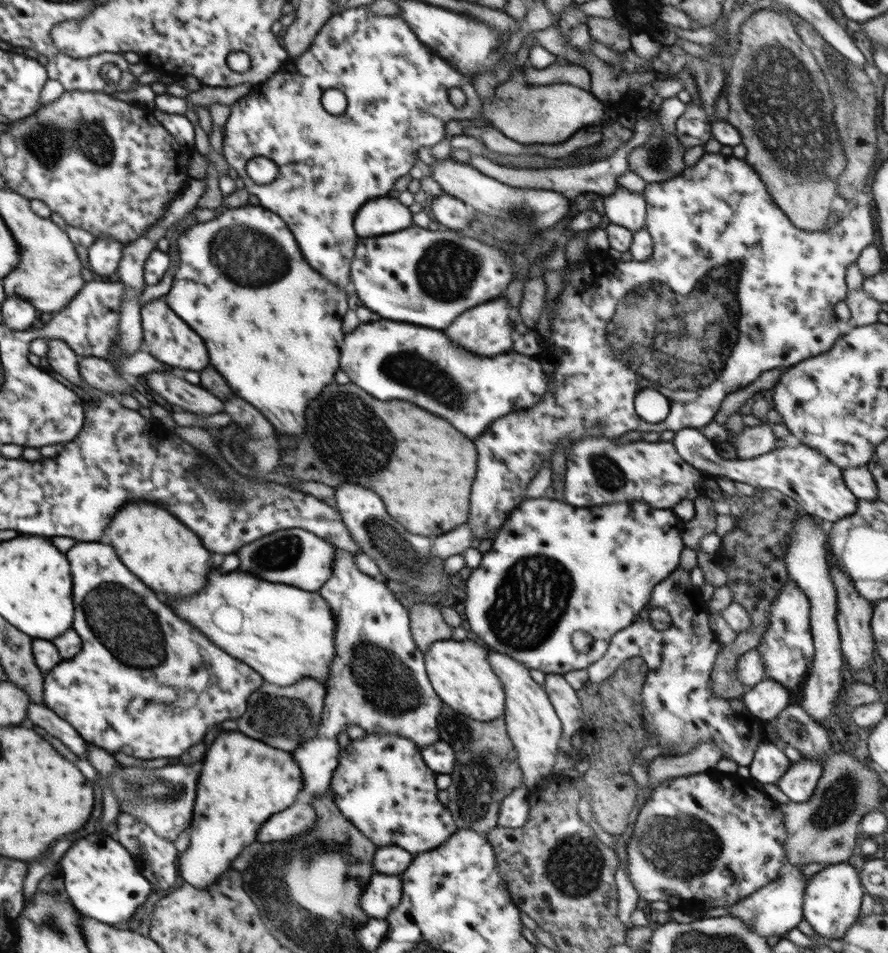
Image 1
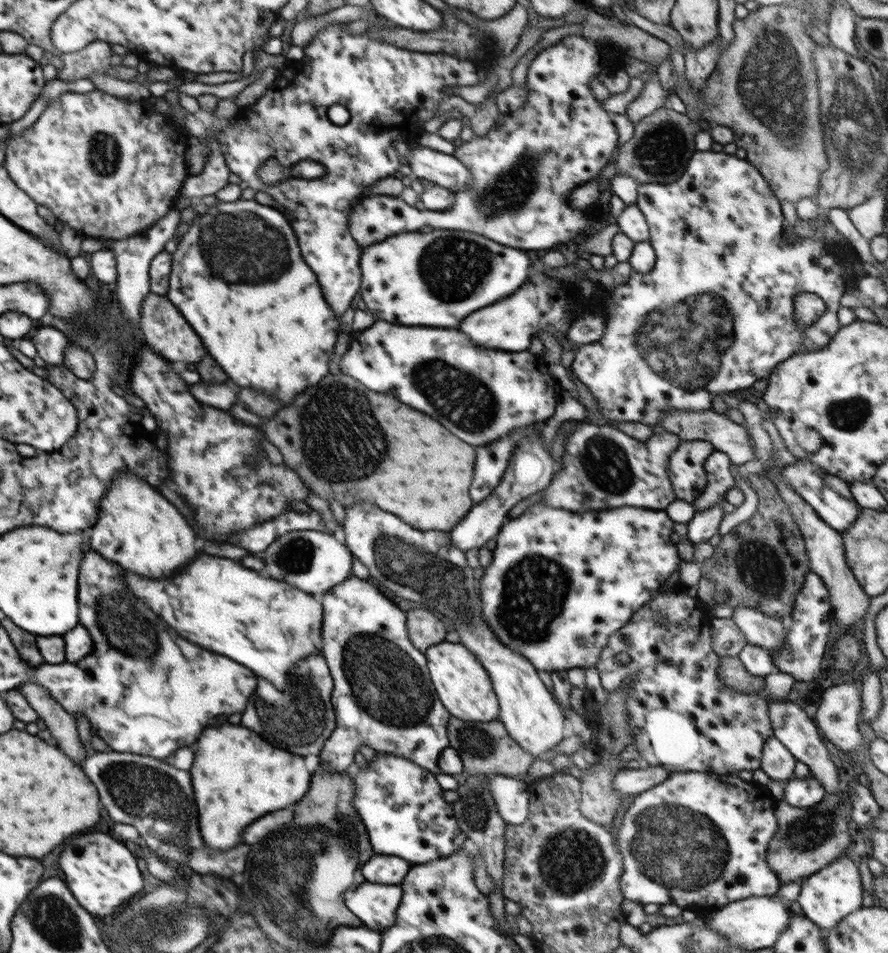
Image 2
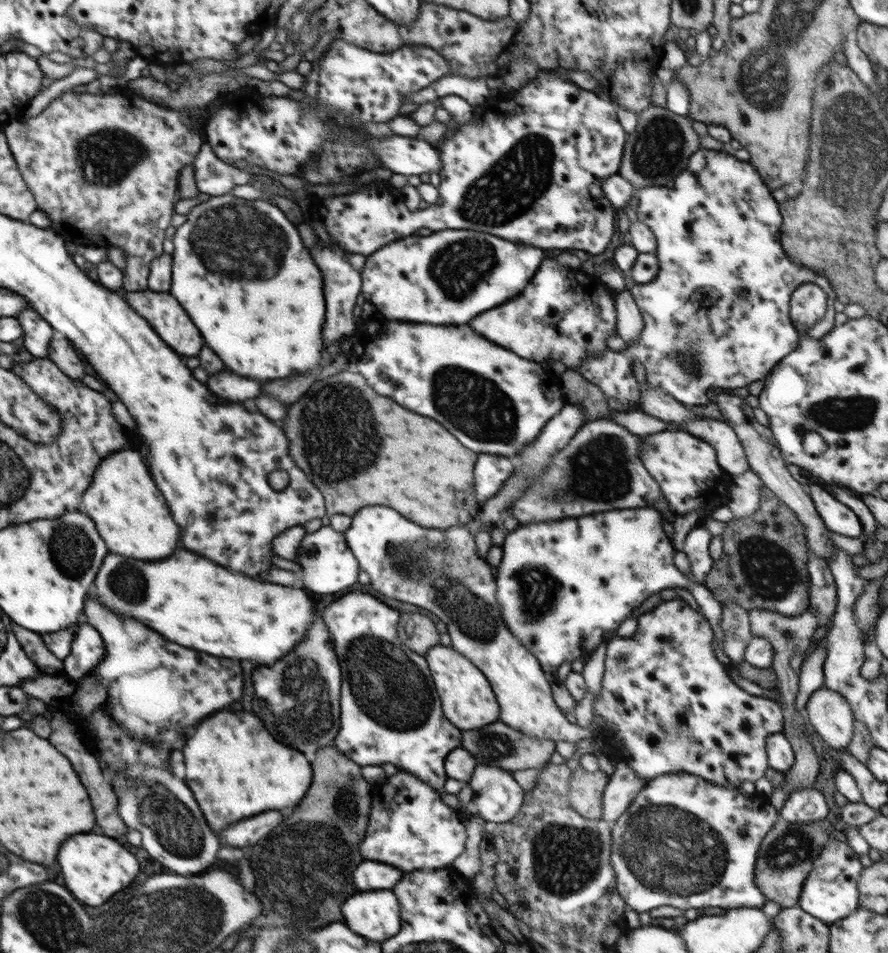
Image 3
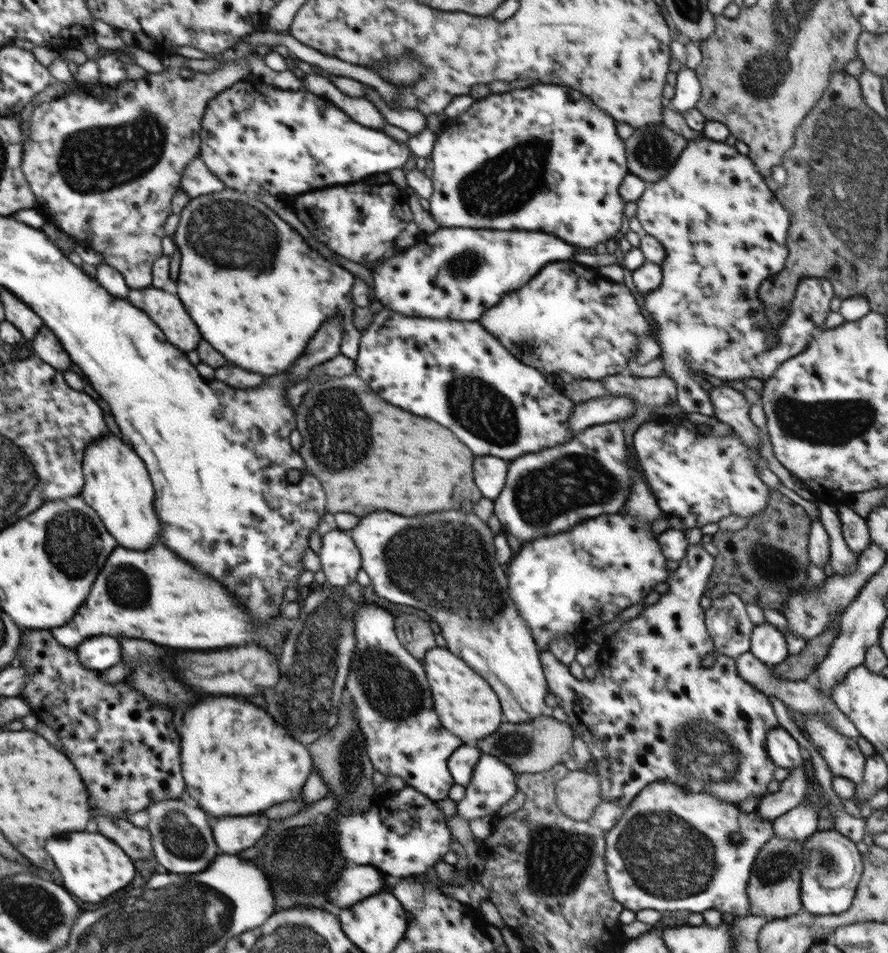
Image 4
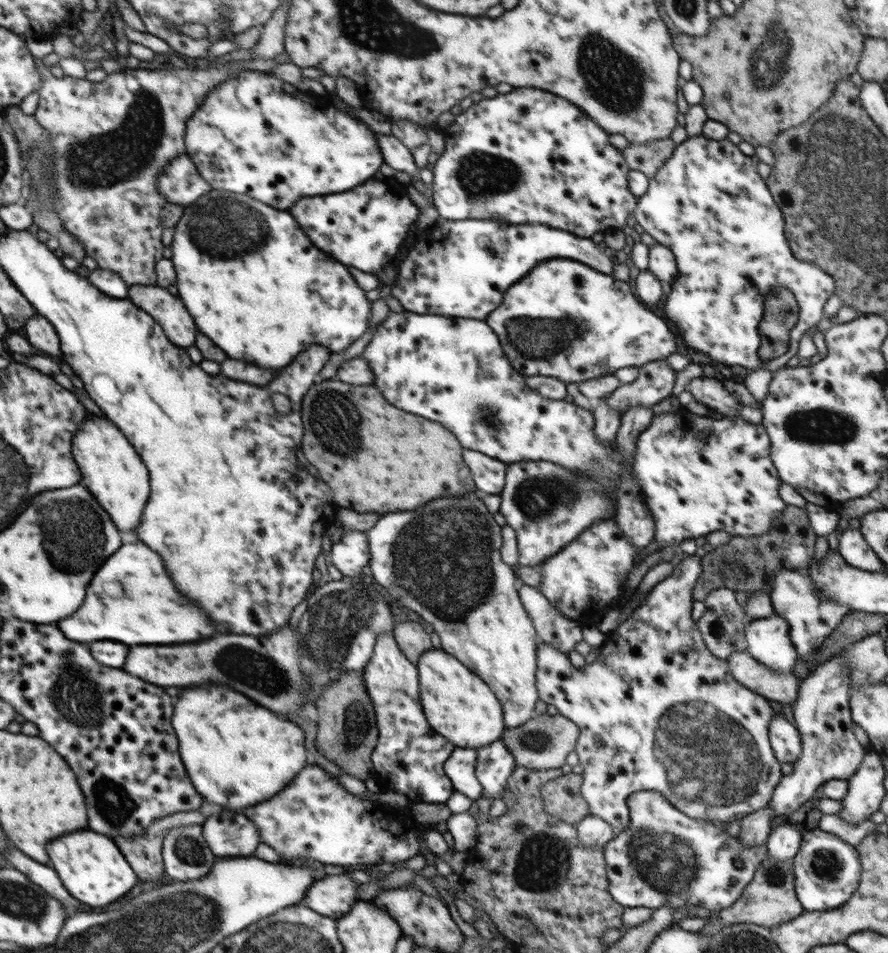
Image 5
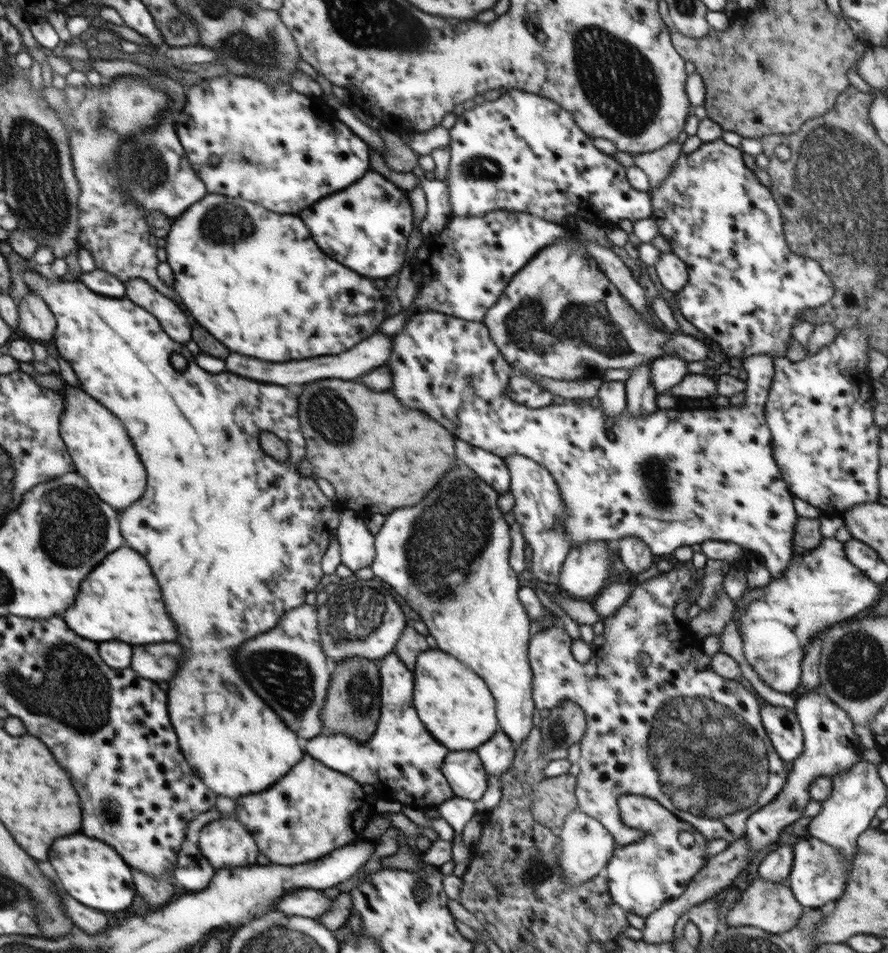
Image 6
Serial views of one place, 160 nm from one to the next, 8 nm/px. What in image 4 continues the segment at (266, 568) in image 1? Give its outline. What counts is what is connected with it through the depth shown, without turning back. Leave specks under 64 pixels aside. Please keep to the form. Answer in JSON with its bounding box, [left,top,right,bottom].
[318,529,363,586]

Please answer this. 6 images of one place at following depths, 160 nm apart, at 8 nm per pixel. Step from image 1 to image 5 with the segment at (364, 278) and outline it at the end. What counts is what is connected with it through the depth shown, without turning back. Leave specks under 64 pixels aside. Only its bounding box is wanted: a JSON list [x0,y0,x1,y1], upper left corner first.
[385,219,617,321]

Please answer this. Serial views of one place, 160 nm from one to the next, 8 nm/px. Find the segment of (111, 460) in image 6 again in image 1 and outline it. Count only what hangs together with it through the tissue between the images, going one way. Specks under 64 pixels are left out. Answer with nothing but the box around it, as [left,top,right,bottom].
[100,502,212,600]

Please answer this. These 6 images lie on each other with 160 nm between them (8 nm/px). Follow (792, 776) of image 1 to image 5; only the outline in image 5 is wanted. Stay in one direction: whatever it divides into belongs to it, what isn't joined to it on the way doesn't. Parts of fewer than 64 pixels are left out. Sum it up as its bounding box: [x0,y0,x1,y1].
[765,822,802,862]

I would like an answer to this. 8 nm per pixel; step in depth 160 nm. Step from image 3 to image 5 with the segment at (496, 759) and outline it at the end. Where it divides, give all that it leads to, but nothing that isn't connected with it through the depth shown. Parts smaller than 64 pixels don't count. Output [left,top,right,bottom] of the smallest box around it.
[502,715,580,770]

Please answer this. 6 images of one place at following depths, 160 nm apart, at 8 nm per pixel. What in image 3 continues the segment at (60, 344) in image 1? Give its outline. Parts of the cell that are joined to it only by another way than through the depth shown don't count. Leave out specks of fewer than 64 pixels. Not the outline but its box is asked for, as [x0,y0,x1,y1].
[17,309,56,357]

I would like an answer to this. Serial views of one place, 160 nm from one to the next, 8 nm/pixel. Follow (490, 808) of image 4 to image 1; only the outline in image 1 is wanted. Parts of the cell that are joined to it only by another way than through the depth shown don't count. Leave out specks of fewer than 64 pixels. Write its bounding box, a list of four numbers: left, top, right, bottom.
[497,784,530,829]

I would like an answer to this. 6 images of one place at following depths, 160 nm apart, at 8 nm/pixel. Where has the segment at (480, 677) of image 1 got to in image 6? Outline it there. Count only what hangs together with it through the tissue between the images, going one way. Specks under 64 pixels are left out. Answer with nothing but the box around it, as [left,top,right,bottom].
[413,649,499,751]

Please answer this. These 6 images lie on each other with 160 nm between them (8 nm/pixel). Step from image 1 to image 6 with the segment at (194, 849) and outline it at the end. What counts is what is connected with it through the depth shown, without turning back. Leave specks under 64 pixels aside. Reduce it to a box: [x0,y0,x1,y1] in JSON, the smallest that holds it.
[24,259,334,800]

